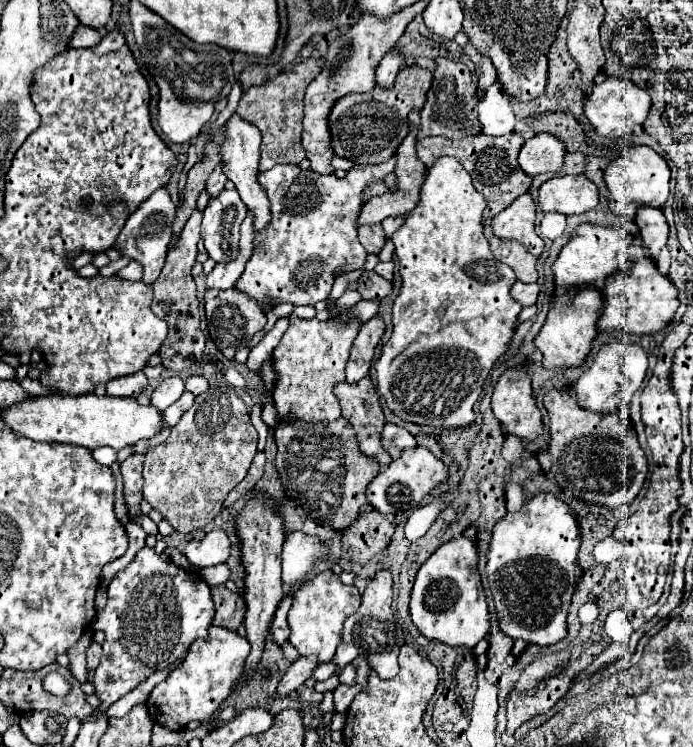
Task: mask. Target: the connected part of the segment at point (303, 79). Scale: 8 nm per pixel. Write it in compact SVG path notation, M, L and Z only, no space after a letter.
M307 58L297 64L297 68L289 72L281 72L277 78L261 84L251 86L239 100L237 114L243 120L255 124L261 132L261 162L259 170L265 172L275 164L299 164L305 158L305 150L301 146L301 118L303 118L303 94L305 88L317 74L321 74L323 66L317 58Z

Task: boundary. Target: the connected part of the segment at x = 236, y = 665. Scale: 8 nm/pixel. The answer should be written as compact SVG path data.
M219 626L209 628L207 640L197 640L185 660L163 680L157 684L147 700L149 714L155 722L181 730L191 720L207 722L209 716L223 704L223 700L233 692L237 678L243 676L243 664L249 656L249 642L231 630L221 630Z

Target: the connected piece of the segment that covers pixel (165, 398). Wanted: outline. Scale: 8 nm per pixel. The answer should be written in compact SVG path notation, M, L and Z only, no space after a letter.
M177 376L165 378L151 394L151 406L155 406L157 410L165 410L167 406L171 406L181 394L183 394L183 380Z

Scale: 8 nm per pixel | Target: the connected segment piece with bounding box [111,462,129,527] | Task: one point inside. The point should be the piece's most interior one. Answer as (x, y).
(120, 508)

